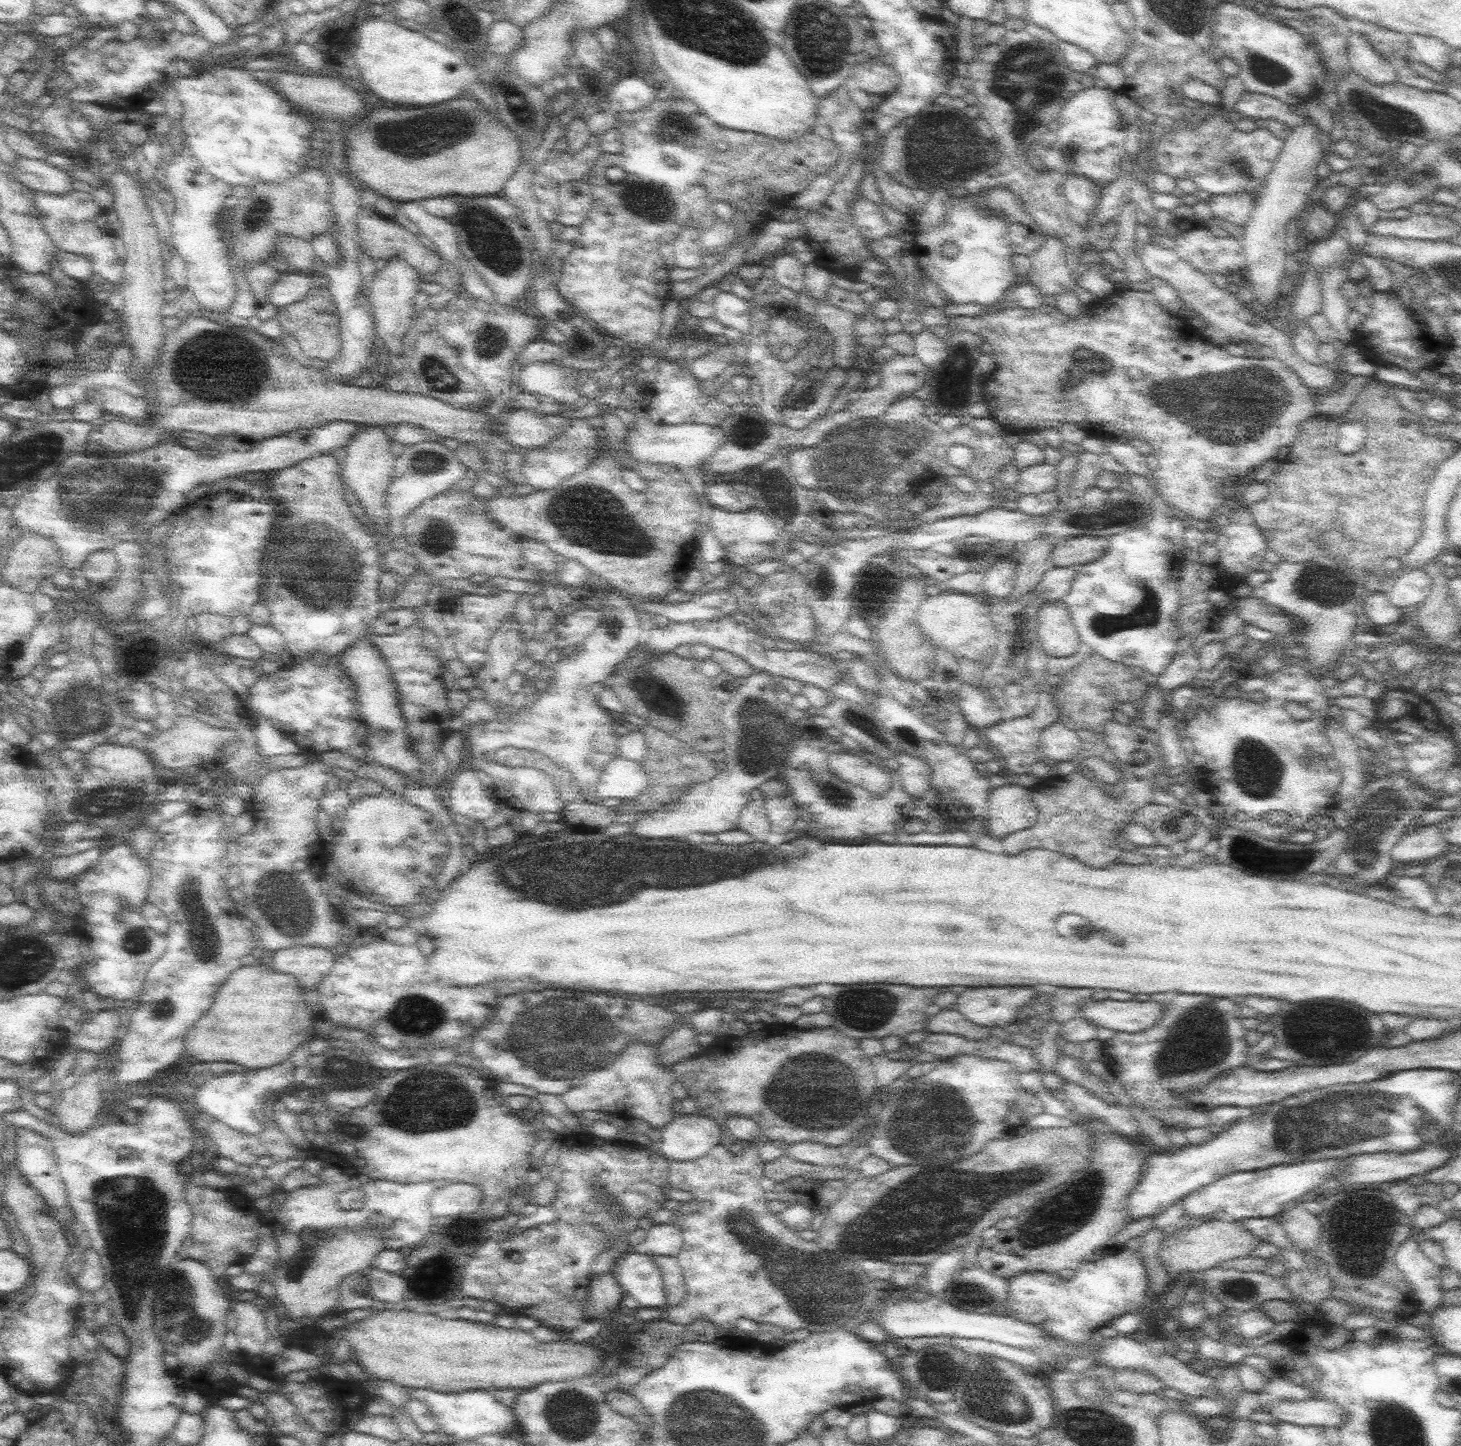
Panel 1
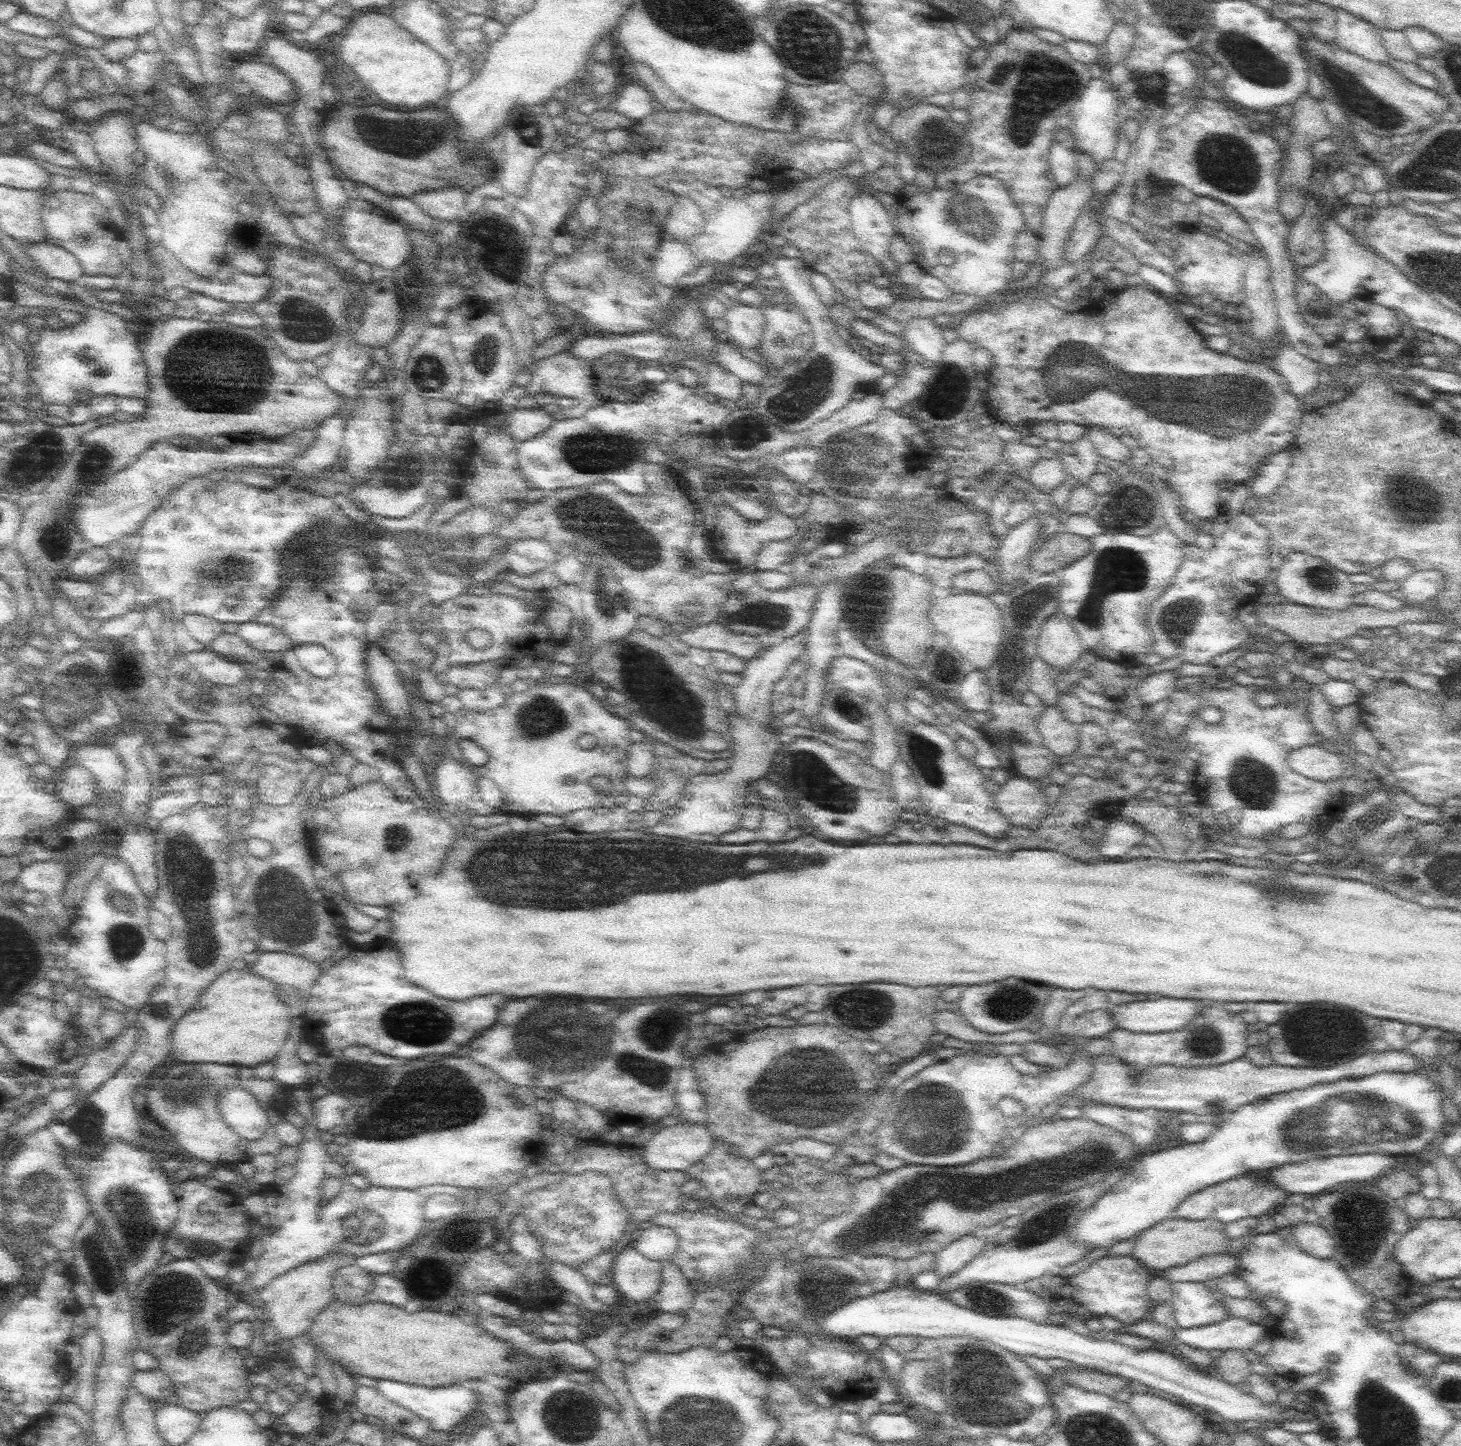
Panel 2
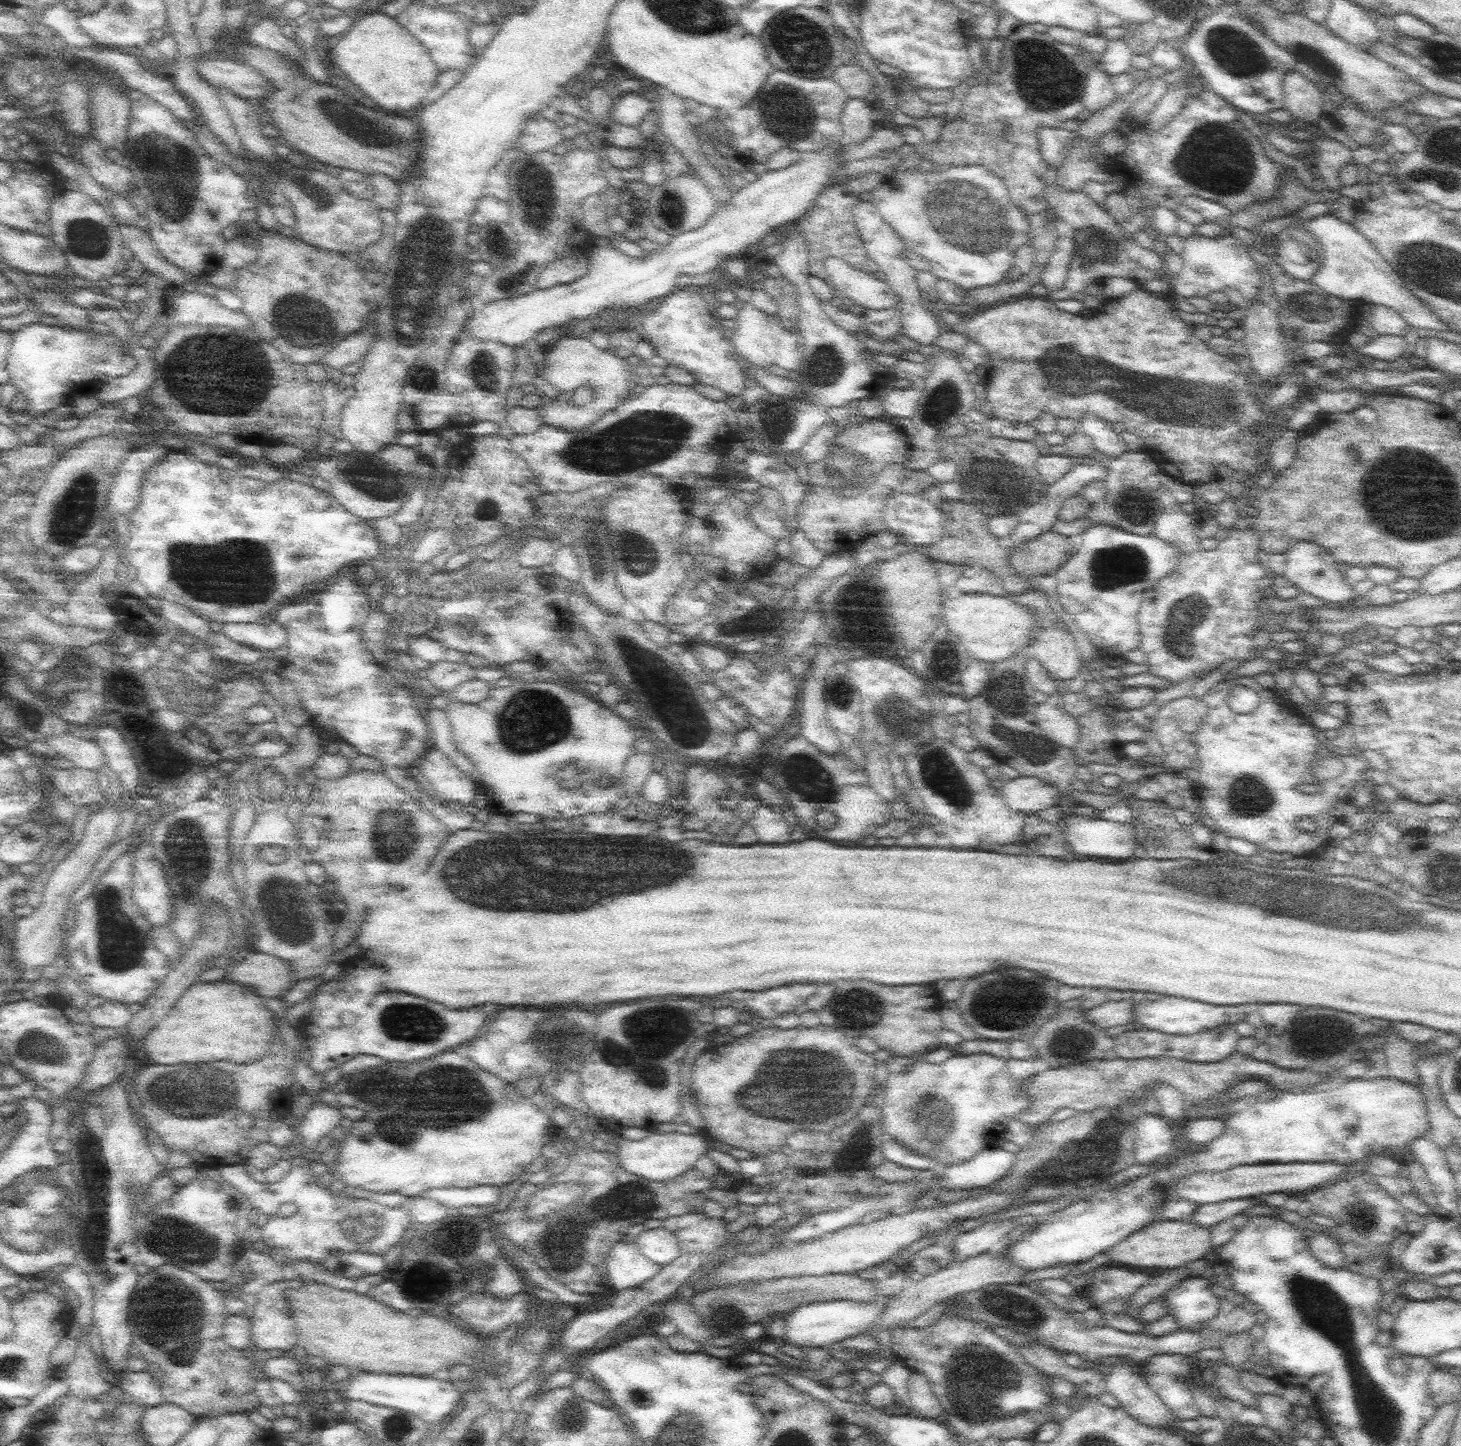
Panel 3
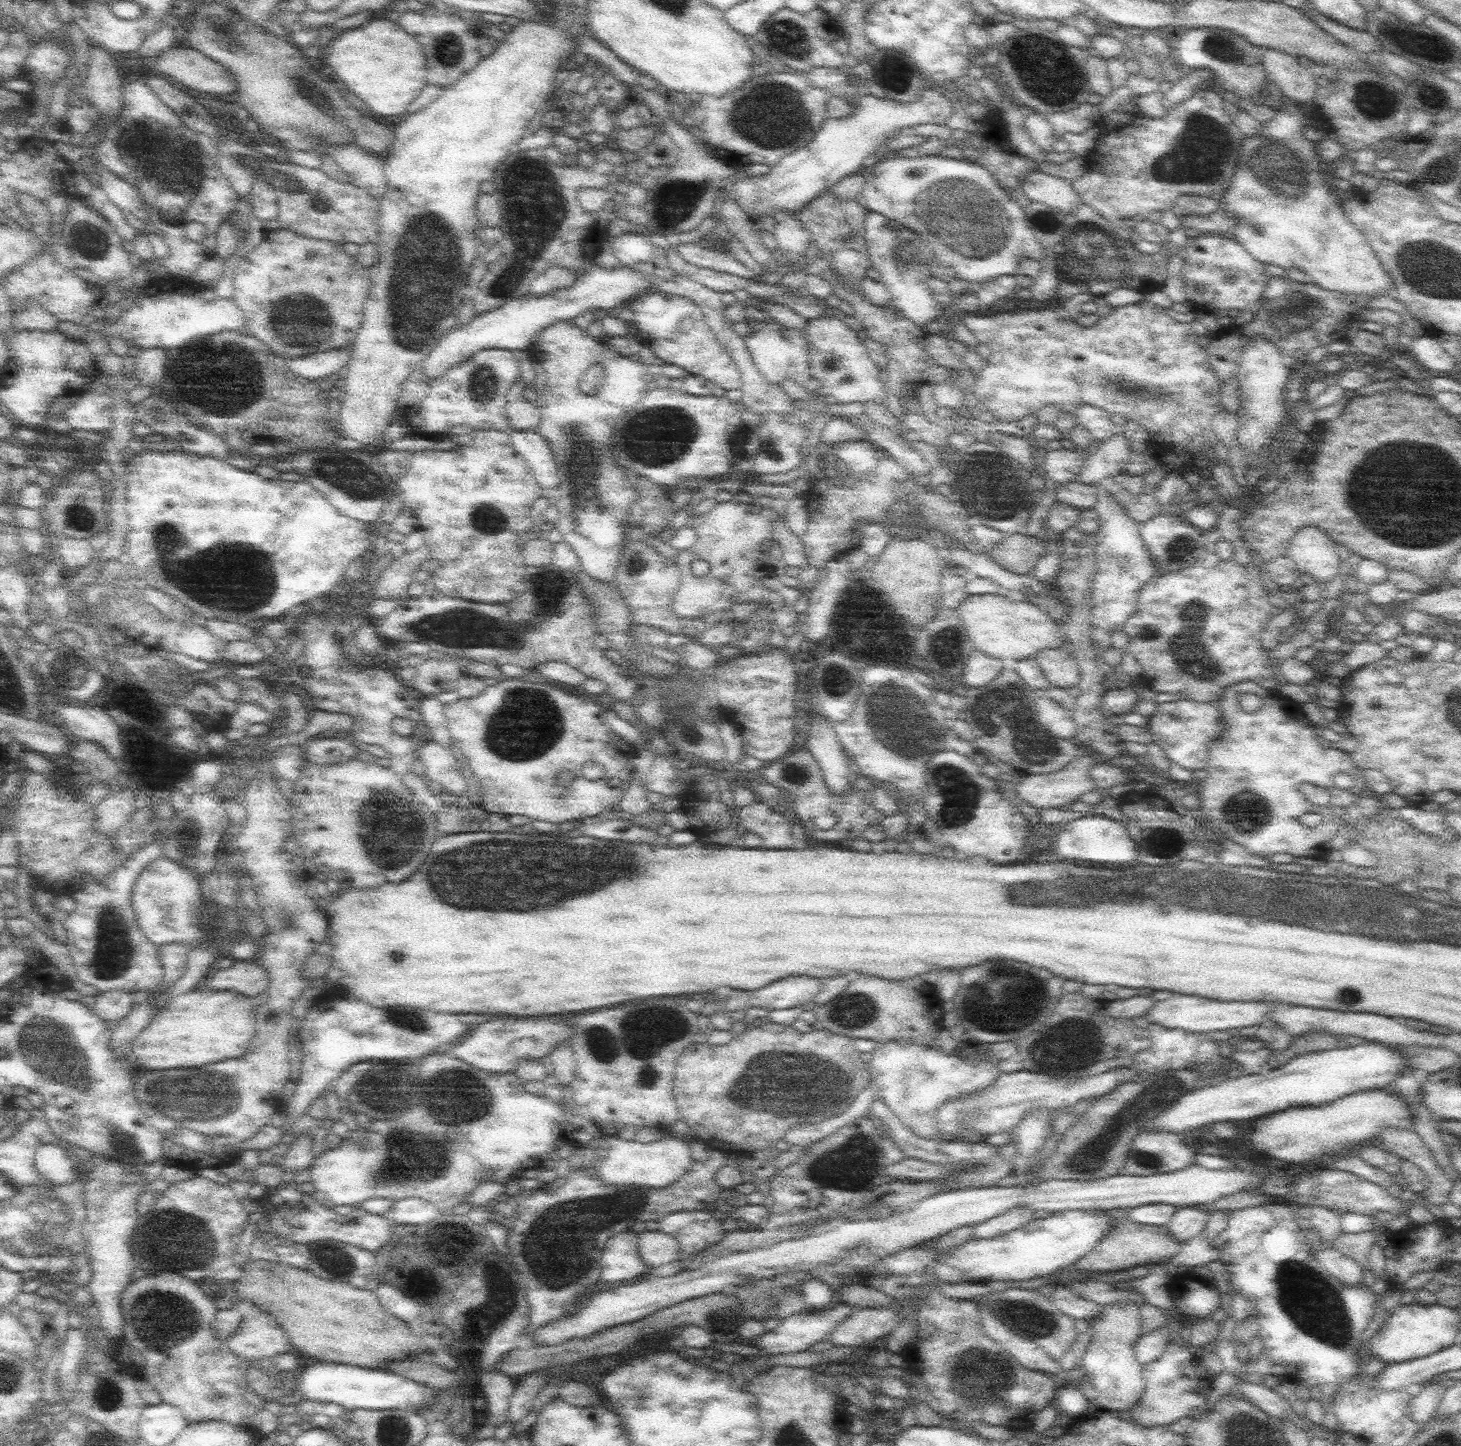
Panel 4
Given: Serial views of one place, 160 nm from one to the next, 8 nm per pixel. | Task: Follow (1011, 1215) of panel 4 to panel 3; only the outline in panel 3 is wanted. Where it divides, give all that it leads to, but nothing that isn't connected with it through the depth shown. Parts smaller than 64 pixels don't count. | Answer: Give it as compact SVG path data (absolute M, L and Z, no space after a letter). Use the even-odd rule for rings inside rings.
M1006 1220L1002 1224L984 1224L980 1228L974 1228L960 1234L952 1242L954 1261L962 1262L996 1249L1016 1225L1020 1224Z

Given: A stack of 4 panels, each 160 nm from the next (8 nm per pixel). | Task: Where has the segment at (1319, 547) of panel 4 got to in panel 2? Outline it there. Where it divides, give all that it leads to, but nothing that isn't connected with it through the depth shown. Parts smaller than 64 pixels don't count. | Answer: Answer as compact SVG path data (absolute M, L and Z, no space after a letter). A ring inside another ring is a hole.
M1293 552L1280 566L1277 579L1273 583L1278 587L1278 594L1289 603L1302 604L1314 608L1346 610L1354 602L1354 594L1360 594L1360 588L1350 580L1350 575L1316 556L1305 552Z

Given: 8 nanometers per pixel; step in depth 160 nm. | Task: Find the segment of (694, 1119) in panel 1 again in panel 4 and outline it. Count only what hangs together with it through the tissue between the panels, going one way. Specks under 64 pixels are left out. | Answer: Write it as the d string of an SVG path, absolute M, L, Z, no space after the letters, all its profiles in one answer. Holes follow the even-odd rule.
M665 1132L662 1140L642 1143L634 1140L620 1140L618 1136L606 1138L608 1148L602 1152L597 1175L605 1183L618 1187L634 1186L648 1188L664 1188L680 1180L693 1166L692 1149L690 1143L679 1135Z

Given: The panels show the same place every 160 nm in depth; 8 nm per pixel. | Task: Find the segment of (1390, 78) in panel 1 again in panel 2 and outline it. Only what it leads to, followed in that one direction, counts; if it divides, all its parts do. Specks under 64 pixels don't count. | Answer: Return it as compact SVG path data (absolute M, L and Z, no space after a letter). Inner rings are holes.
M1336 8L1336 43L1372 63L1389 63L1380 29L1341 8Z

